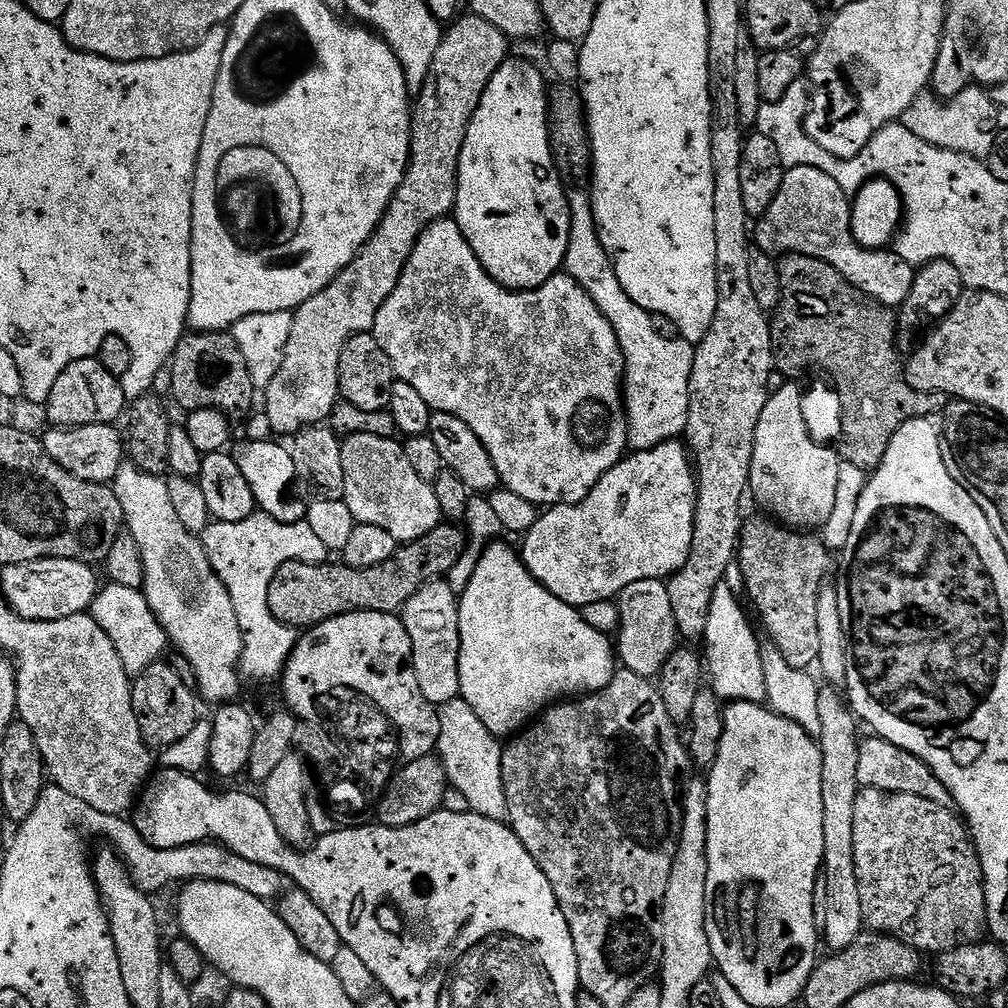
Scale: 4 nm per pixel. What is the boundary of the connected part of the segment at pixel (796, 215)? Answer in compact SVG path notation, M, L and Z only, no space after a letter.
M798 166L785 171L782 190L778 190L778 198L774 198L770 210L766 210L766 214L755 221L754 244L773 258L794 254L821 259L838 270L842 278L849 280L858 290L893 310L899 309L899 304L907 305L917 273L917 269L912 268L910 262L905 262L894 250L864 248L856 241L852 233L852 206L849 193L844 192L842 186L838 186L838 182L830 178L830 174L814 170L814 166Z

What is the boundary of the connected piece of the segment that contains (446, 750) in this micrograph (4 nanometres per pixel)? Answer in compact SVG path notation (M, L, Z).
M457 698L439 705L440 733L436 743L436 752L440 763L444 765L447 783L455 791L467 797L471 811L491 820L507 821L508 803L506 790L502 782L501 741L478 718L478 714L463 698Z

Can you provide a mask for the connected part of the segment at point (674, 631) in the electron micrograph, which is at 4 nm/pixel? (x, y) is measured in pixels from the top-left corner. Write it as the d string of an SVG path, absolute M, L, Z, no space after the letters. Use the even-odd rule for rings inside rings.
M662 580L634 582L618 597L620 622L618 625L618 660L627 671L649 678L659 677L670 654L678 647L678 629L674 606L670 606L668 585Z

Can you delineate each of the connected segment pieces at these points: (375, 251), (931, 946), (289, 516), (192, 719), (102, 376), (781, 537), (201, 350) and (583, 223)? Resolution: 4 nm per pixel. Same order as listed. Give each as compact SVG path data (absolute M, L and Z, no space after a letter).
M464 14L459 17L441 35L440 45L438 46L438 54L434 54L434 62L432 63L432 72L428 75L427 82L424 83L424 89L418 93L417 102L414 104L414 111L410 116L410 127L412 129L412 150L408 158L408 169L404 175L404 180L398 186L396 197L390 202L390 206L386 210L386 214L382 218L382 222L374 230L374 234L366 242L366 246L360 249L359 254L354 258L354 262L350 262L350 266L346 266L346 270L342 270L340 276L334 278L334 282L330 282L330 286L326 286L326 290L322 290L318 294L314 294L306 302L302 302L300 308L292 312L292 329L290 330L290 342L286 342L286 354L282 358L282 367L278 370L278 374L274 374L274 382L270 382L270 386L263 389L262 400L264 396L264 404L262 411L270 418L270 424L273 427L277 437L288 436L295 438L300 435L305 429L313 426L320 426L331 417L332 411L335 410L338 401L341 399L340 394L340 359L342 358L342 350L346 346L346 342L350 342L350 338L360 336L363 332L371 332L372 327L376 325L378 318L378 310L382 310L382 306L386 302L386 298L390 298L390 294L394 294L394 286L398 286L398 278L402 278L402 270L406 270L406 262L410 262L410 254L414 254L414 246L420 237L430 225L439 220L451 217L456 207L456 187L458 186L458 162L462 154L462 146L466 142L466 130L470 126L470 122L474 118L474 110L478 110L478 102L482 102L482 94L486 90L486 86L490 86L490 78L494 78L494 74L498 70L498 66L502 66L504 61L509 59L510 41L508 37L502 34L502 30L498 30L498 26L490 26L490 22L486 22L482 18L471 14Z
M861 788L854 802L854 866L858 874L858 895L862 898L862 918L871 931L885 932L887 936L893 936L906 942L910 947L917 948L921 954L949 952L958 946L979 944L985 939L988 932L988 911L982 866L965 821L949 805L930 802L930 798L918 798L918 794L898 794L886 790Z
M241 439L241 444L236 449L231 449L230 455L234 462L238 462L238 470L242 470L242 475L246 477L246 482L250 482L250 490L254 490L256 507L263 515L274 518L283 524L301 523L308 515L308 504L300 501L291 492L292 483L298 480L294 458L287 447L275 444L280 443L275 439L250 440Z
M157 662L132 680L132 705L138 718L138 730L142 730L144 743L152 750L163 750L182 742L198 723L196 717L197 693L183 684L182 678L171 663Z
M99 359L79 360L62 374L58 374L58 382L54 382L54 390L50 390L50 398L46 405L48 424L58 428L77 428L83 424L111 424L126 412L126 397L121 377L110 374Z
M760 516L753 520L745 519L740 529L738 567L742 588L743 591L748 591L749 598L760 611L764 626L772 638L771 643L780 651L782 658L786 658L790 666L808 670L818 661L818 594L829 579L828 567L831 566L833 557L819 535Z
M193 331L185 335L176 348L170 361L170 373L172 372L172 396L184 407L185 413L197 412L198 410L218 410L225 414L232 412L253 411L252 399L257 399L258 390L253 386L250 378L250 370L246 366L246 358L242 358L242 350L238 342L227 331L223 332L198 332Z
M587 191L568 192L570 206L570 242L566 246L563 271L594 298L606 322L618 334L618 346L624 355L624 411L628 414L628 447L632 452L650 450L667 440L684 436L690 410L690 374L696 349L687 340L663 339L654 330L652 313L639 308L622 290L612 256L606 254L594 222L592 198Z

